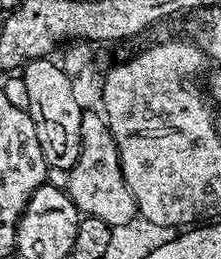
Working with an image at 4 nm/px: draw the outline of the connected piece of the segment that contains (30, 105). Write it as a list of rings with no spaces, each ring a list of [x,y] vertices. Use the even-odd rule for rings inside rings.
[[[41,56],[21,69],[22,88],[26,91],[24,107],[29,112],[36,138],[40,142],[40,150],[44,150],[44,158],[51,169],[69,170],[76,166],[76,158],[80,158],[80,124],[84,105],[78,101],[74,93],[75,82],[65,71],[63,65],[54,58]]]

